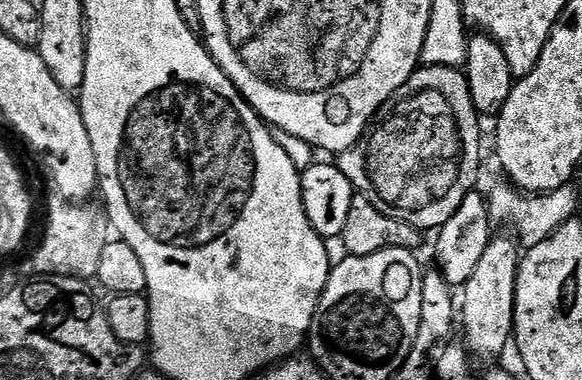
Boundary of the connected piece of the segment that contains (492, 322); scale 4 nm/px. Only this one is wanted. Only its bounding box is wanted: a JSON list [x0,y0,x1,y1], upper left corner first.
[459,237,519,359]

